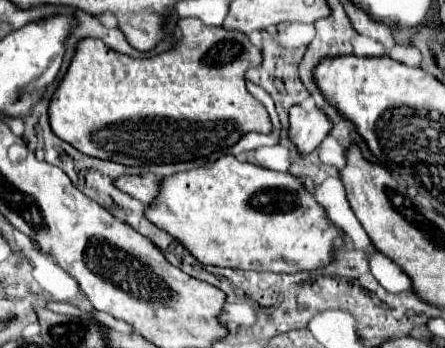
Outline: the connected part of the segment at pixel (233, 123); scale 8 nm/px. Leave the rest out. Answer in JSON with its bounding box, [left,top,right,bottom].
[49,18,273,166]

